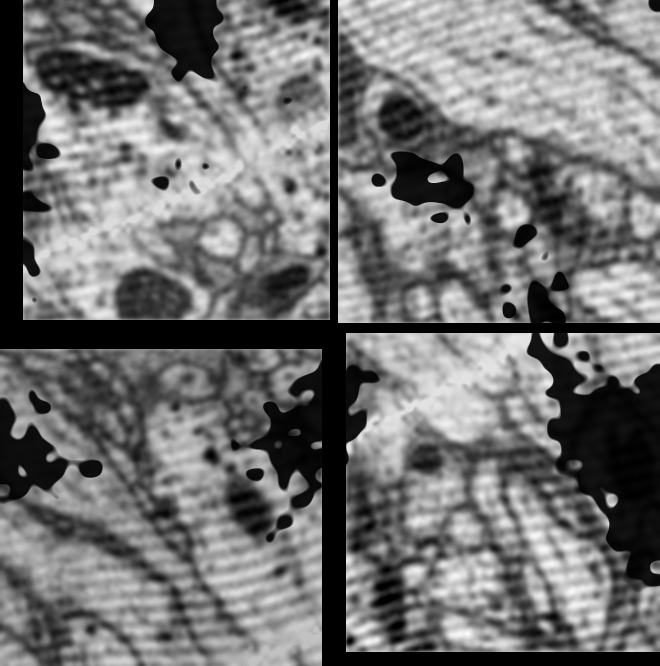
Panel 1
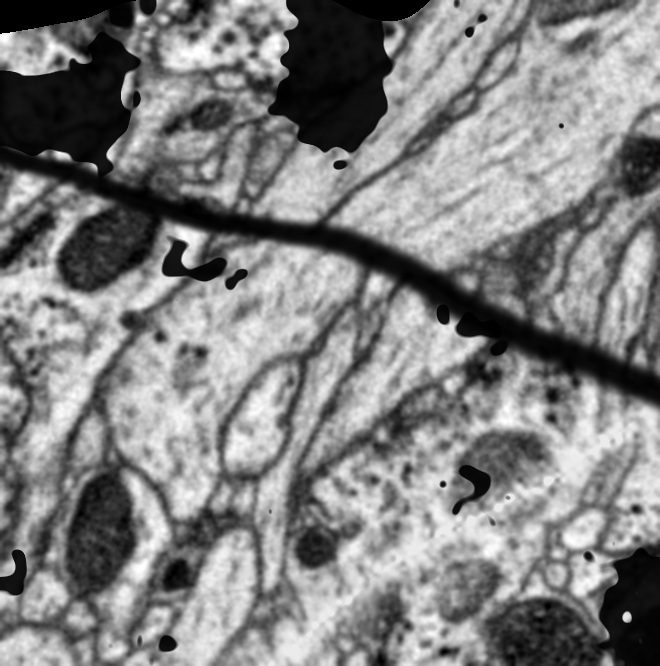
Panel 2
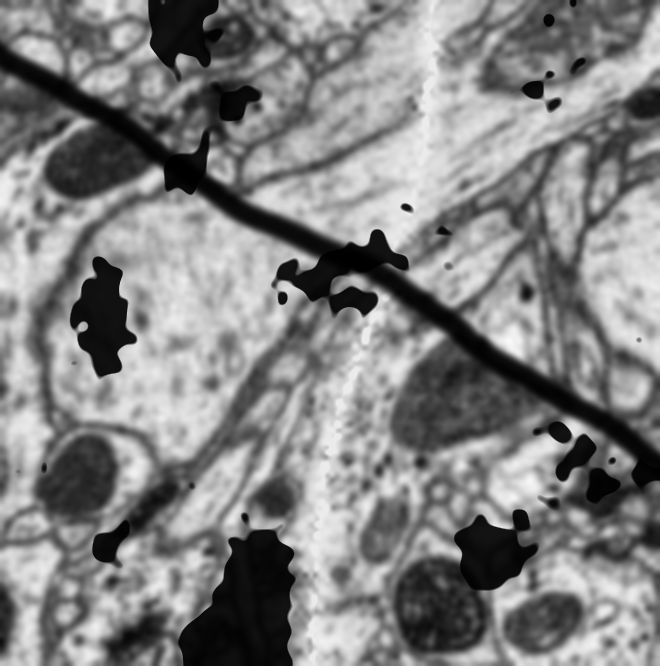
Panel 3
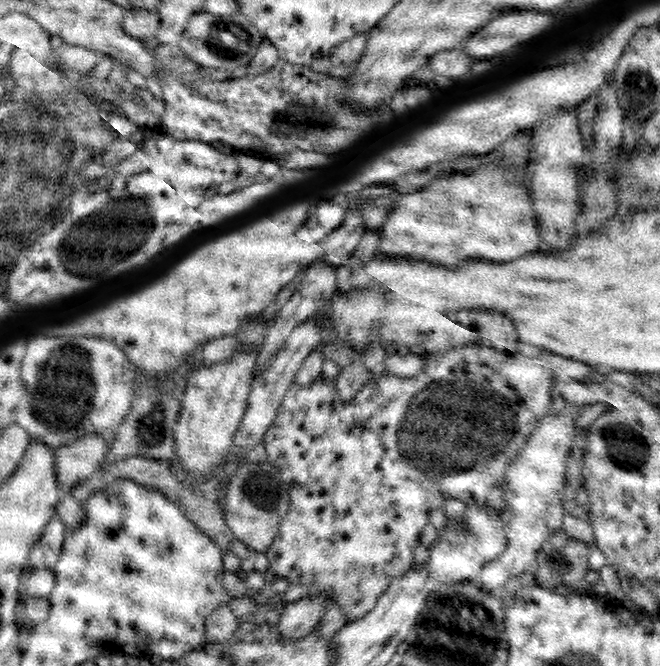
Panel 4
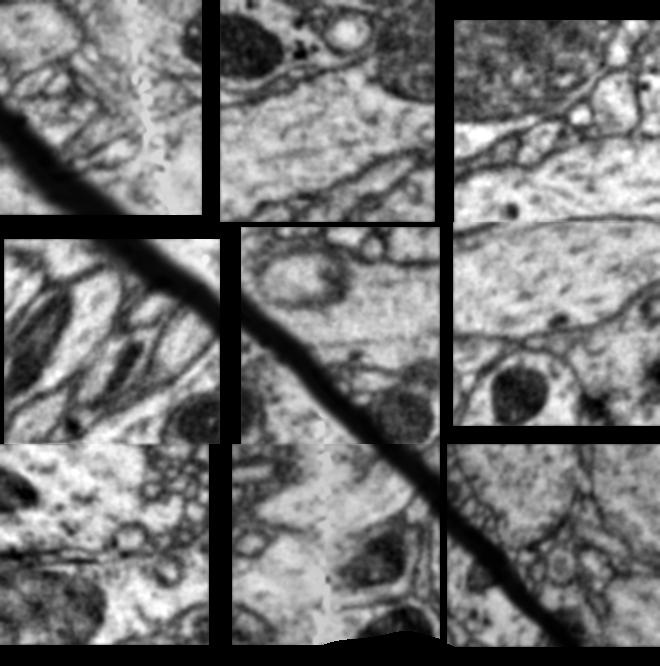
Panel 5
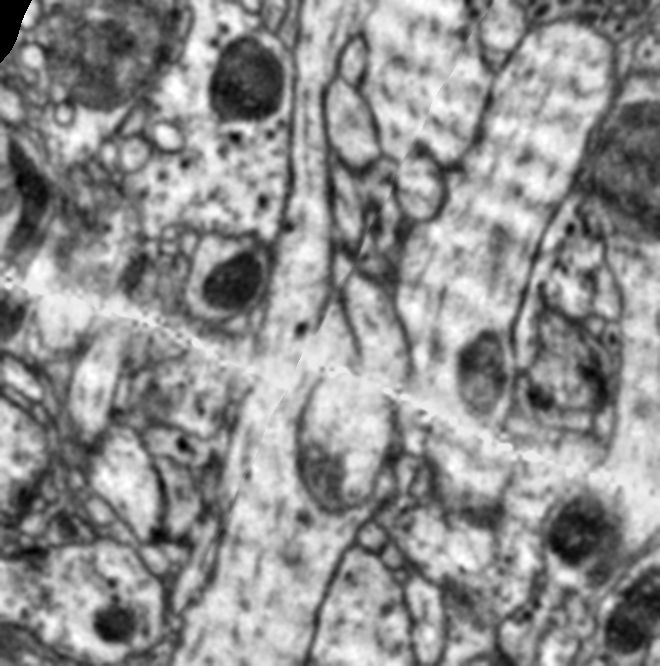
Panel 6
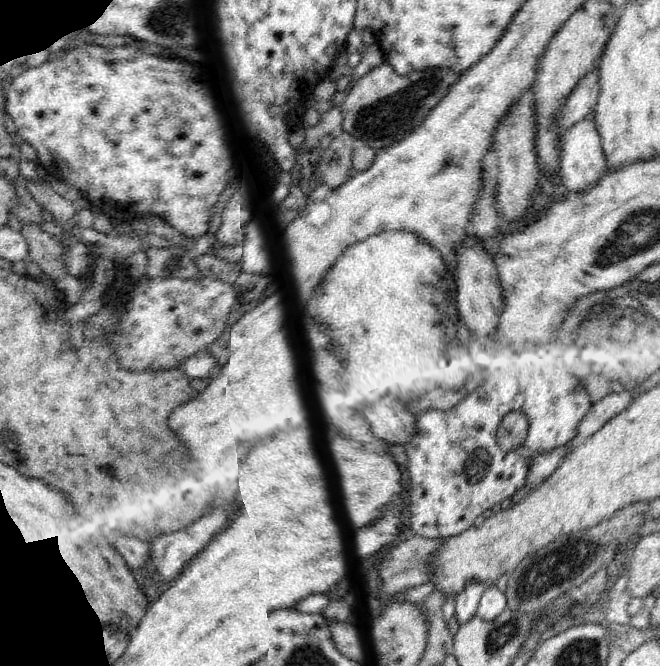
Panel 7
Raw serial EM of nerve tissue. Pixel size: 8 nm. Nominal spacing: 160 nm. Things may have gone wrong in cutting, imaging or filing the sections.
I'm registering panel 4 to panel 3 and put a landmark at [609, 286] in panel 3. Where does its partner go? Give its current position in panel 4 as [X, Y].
[606, 319]

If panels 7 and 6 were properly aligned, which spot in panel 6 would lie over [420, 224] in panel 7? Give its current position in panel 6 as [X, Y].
[340, 338]

